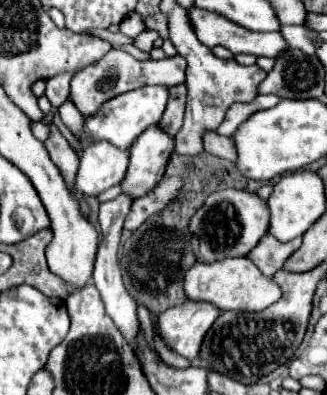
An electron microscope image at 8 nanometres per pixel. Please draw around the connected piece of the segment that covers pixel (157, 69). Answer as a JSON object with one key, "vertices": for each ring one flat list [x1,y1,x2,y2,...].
{"vertices":[[112,48,106,56,102,56,98,62,92,66,86,66,84,70,76,72,72,82,70,82,70,98,76,104,76,108,88,116,94,114,100,104,104,104,108,98,114,98,118,94,124,94,128,90,142,88,144,84,152,86,178,86,184,84,184,72,186,72,186,62,180,56,164,58,164,60,148,60,148,62,138,62,134,56,120,48]]}

